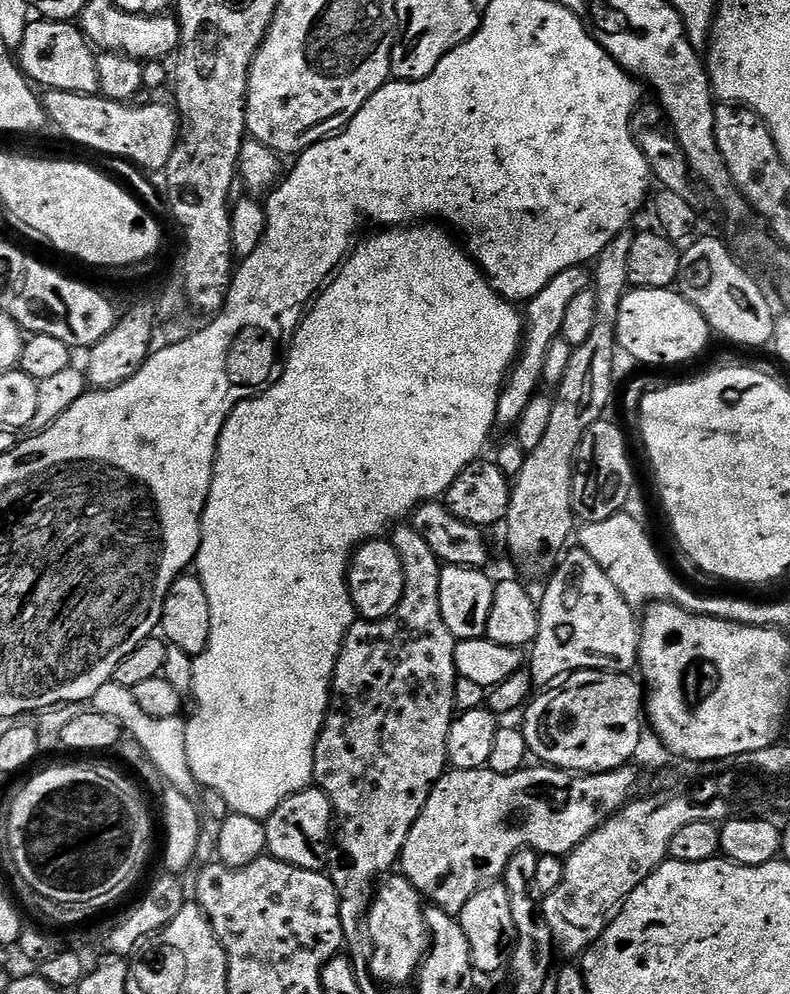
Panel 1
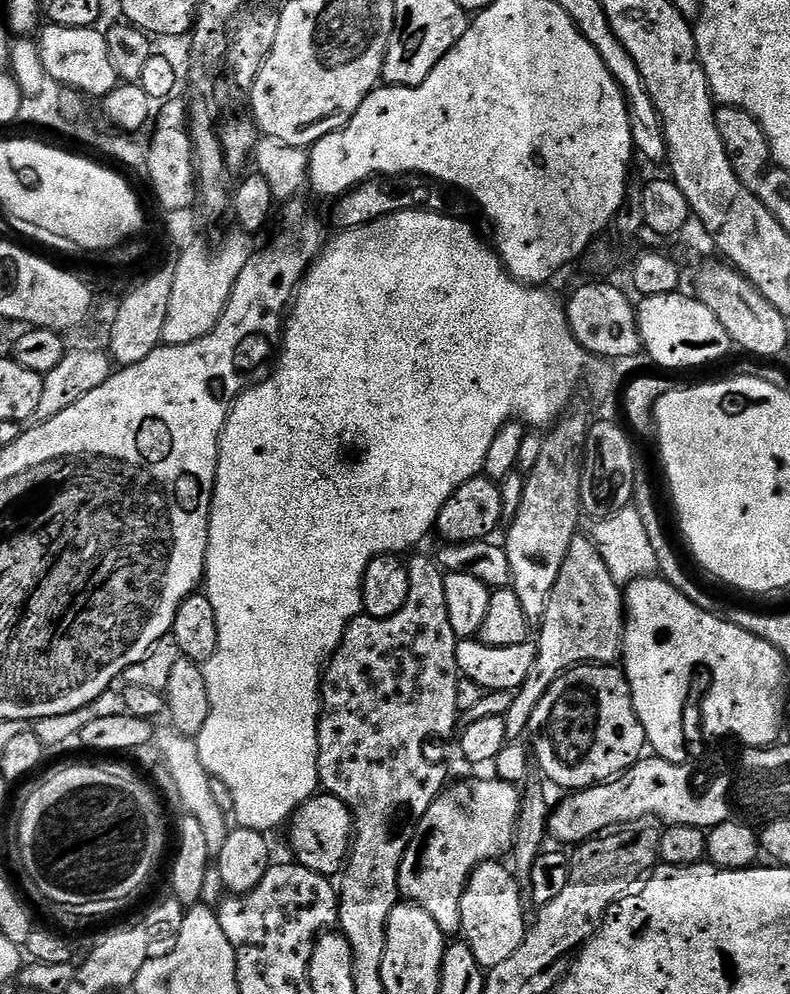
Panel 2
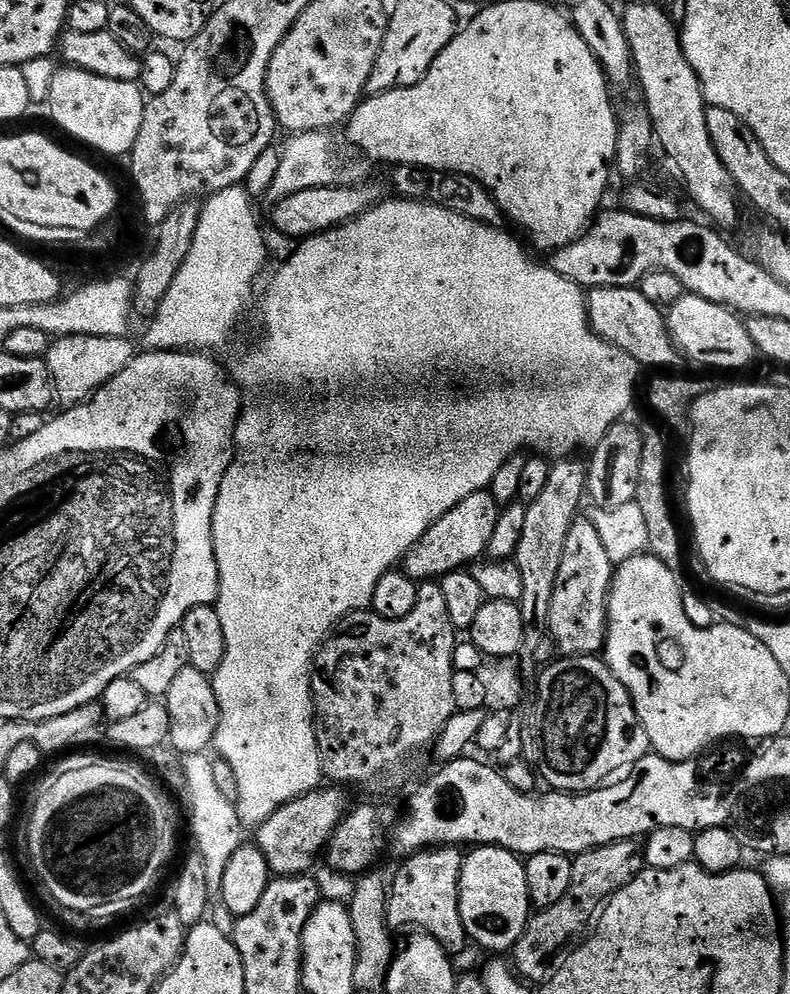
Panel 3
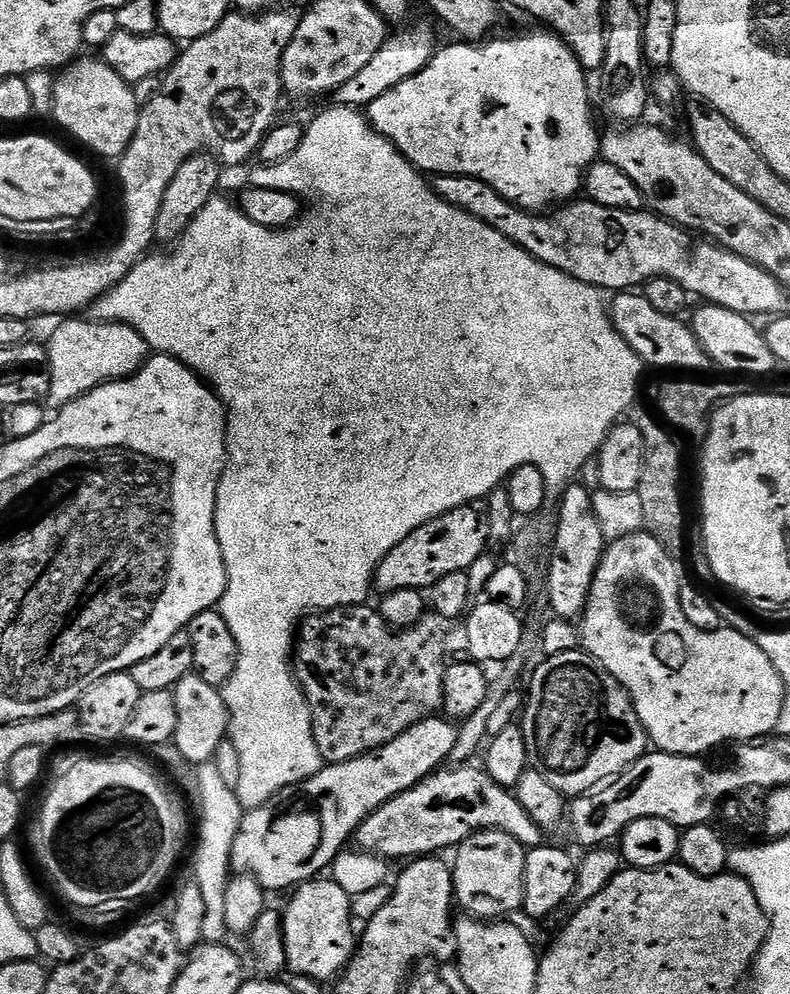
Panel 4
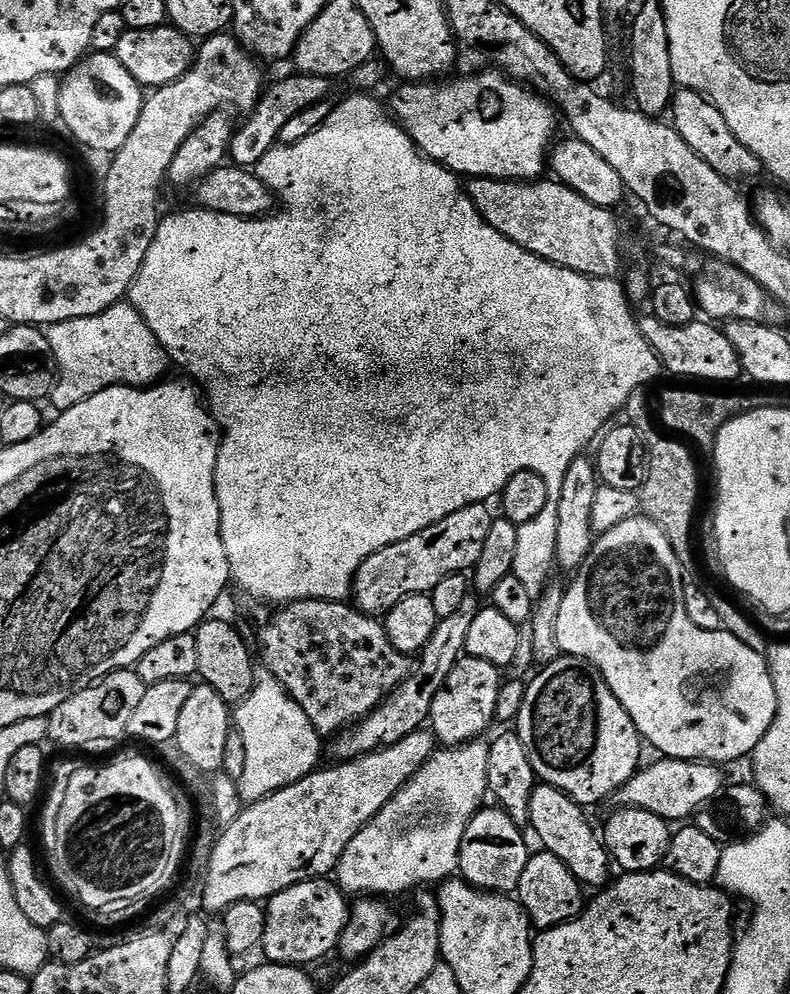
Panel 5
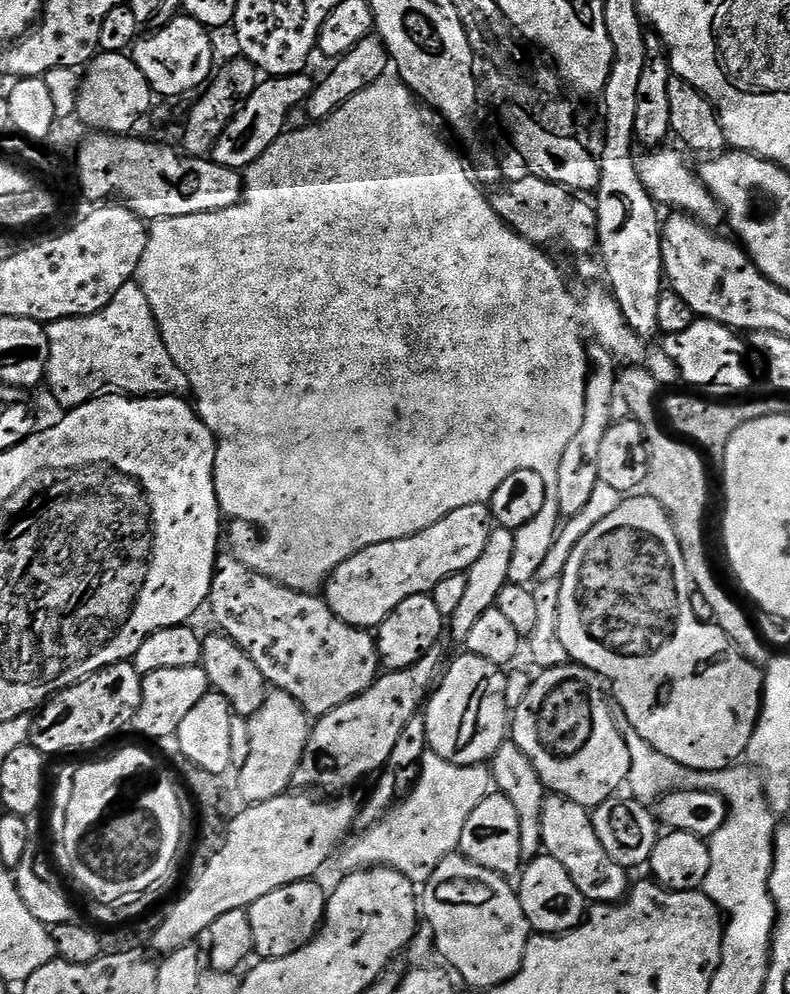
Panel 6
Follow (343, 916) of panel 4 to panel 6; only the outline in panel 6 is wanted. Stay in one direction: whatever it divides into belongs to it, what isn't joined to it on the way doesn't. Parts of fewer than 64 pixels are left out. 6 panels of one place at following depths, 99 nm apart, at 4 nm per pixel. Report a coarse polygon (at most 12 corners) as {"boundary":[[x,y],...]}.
{"boundary":[[315,879],[270,890],[248,909],[260,960],[294,954],[324,922]]}

